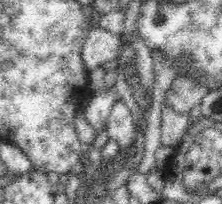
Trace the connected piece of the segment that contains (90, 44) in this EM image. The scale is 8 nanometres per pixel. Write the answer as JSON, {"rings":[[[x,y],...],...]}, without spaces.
{"rings":[[[92,25],[83,41],[81,60],[83,60],[85,68],[91,71],[103,66],[105,62],[111,61],[111,59],[116,59],[121,47],[119,35]]]}

